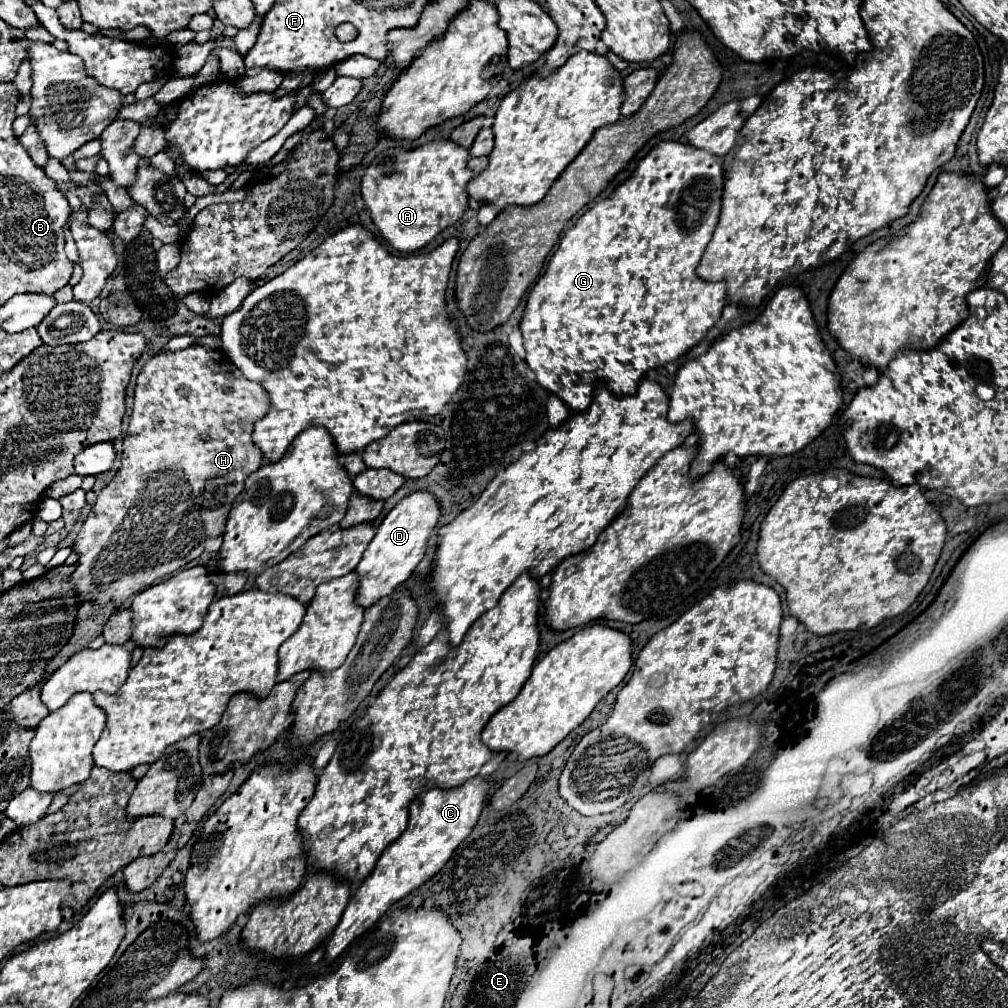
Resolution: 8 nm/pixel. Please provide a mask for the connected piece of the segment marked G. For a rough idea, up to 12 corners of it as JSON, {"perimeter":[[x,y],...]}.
{"perimeter":[[660,142],[560,240],[526,364],[574,412],[722,316],[722,160]]}

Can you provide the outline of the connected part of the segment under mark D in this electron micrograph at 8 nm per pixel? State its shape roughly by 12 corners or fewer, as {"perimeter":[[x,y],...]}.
{"perimeter":[[428,492],[388,512],[356,566],[358,606],[410,578],[440,518]]}

